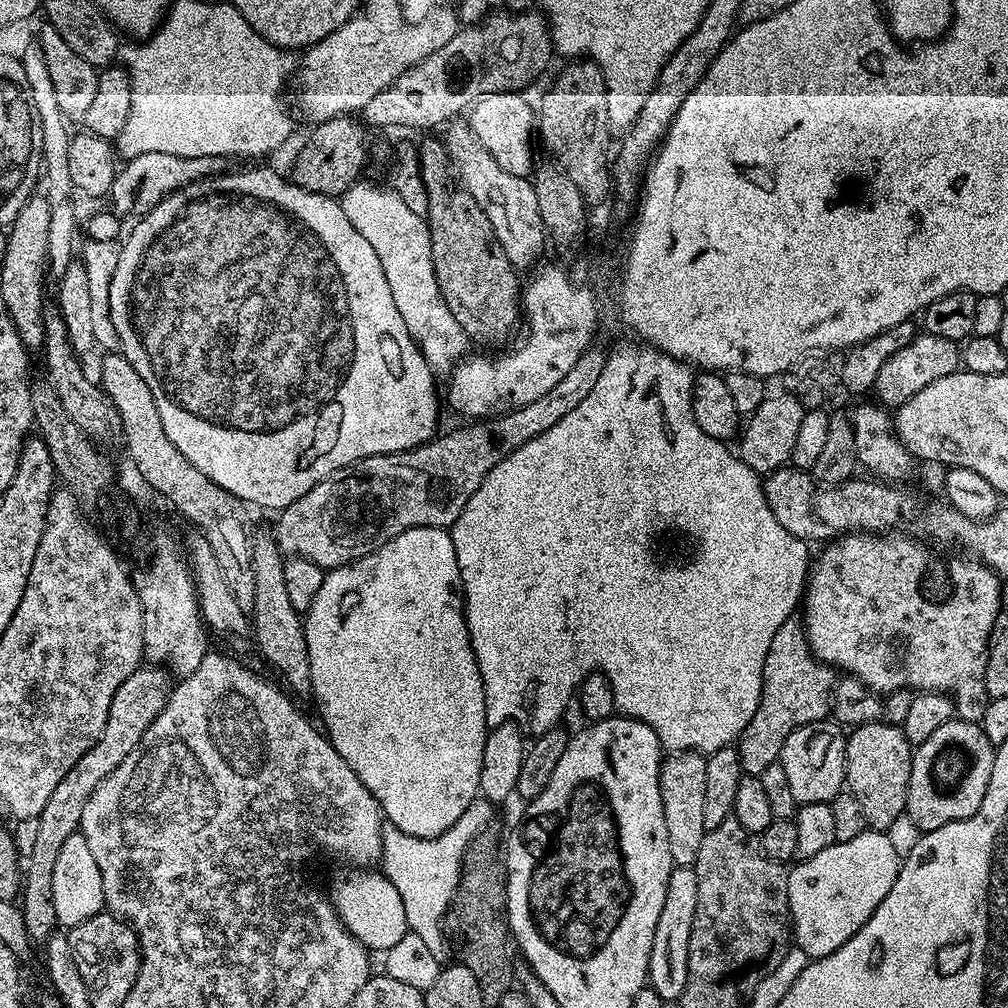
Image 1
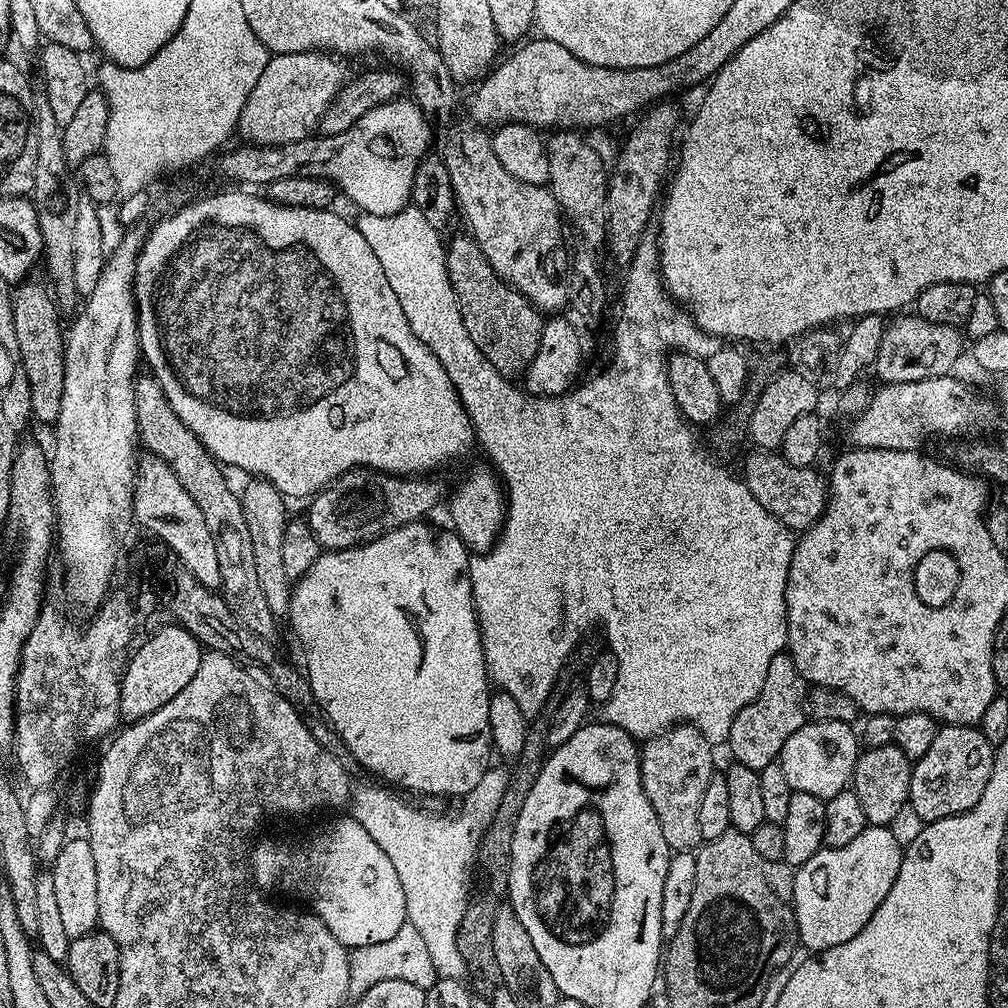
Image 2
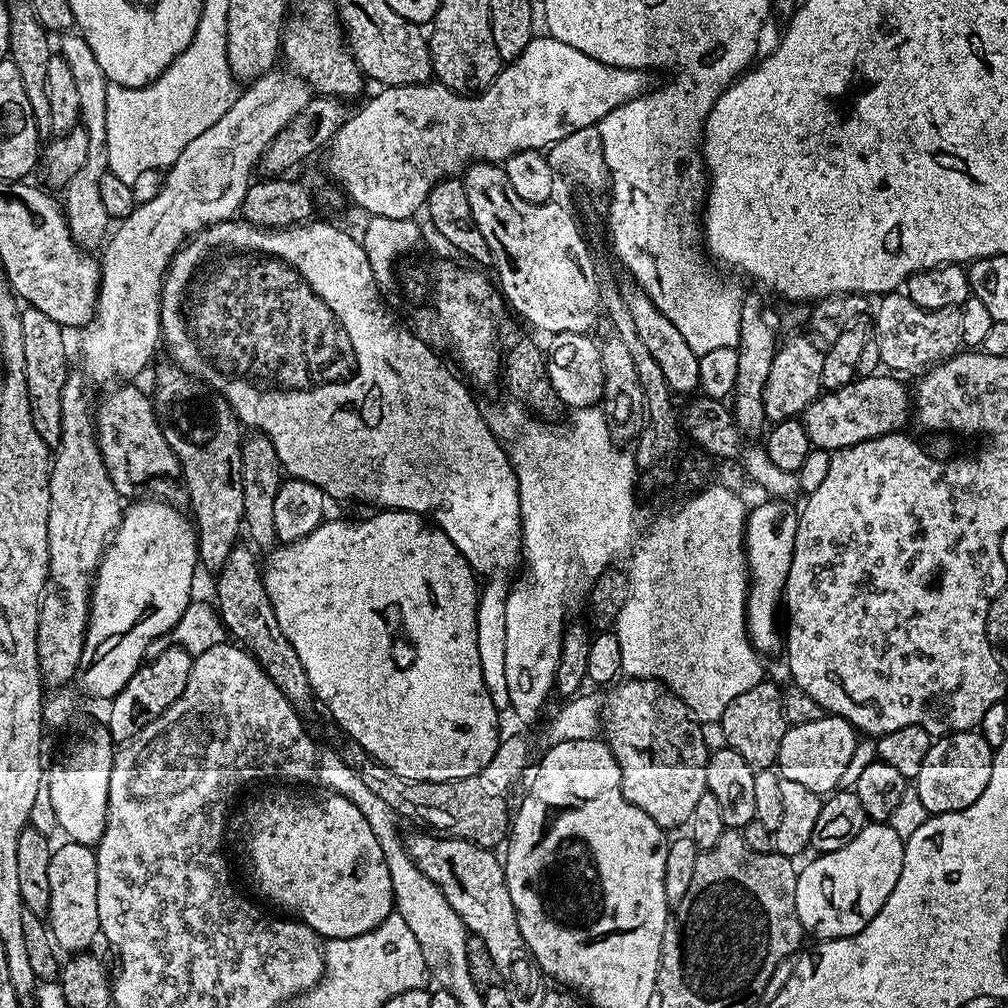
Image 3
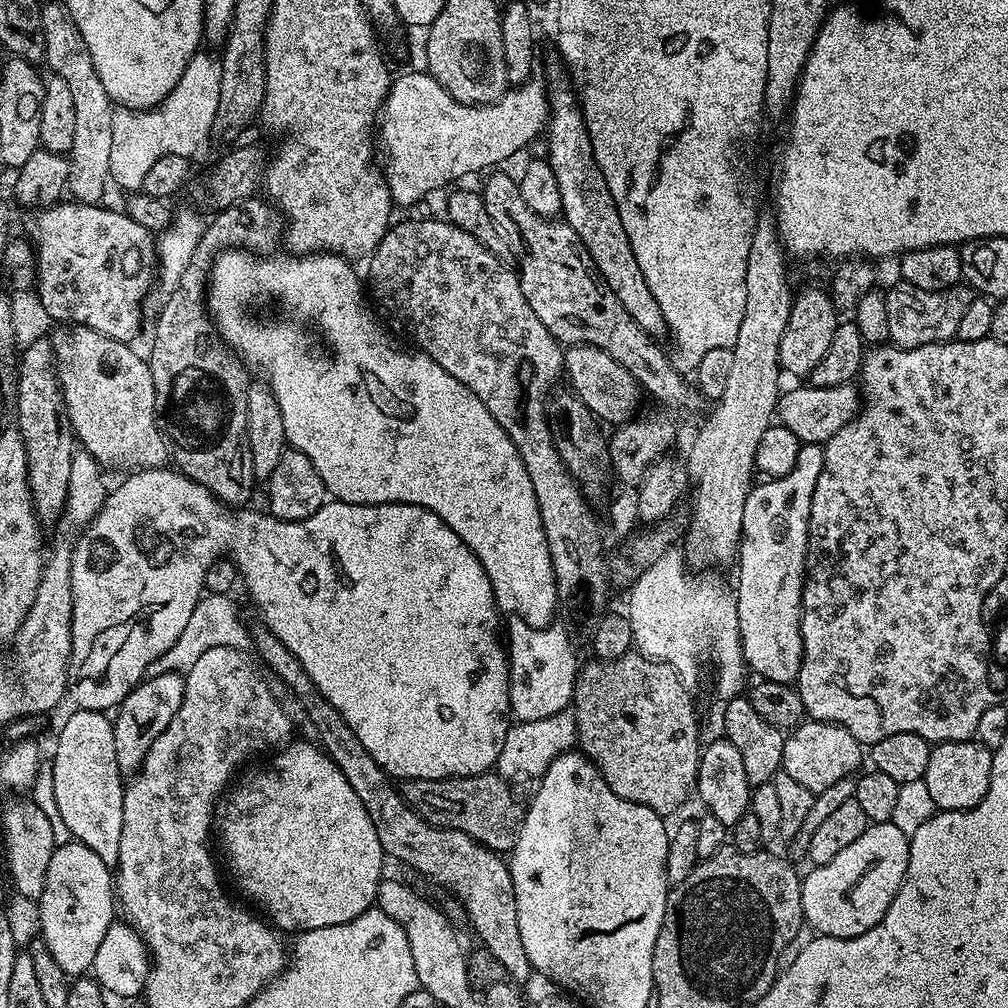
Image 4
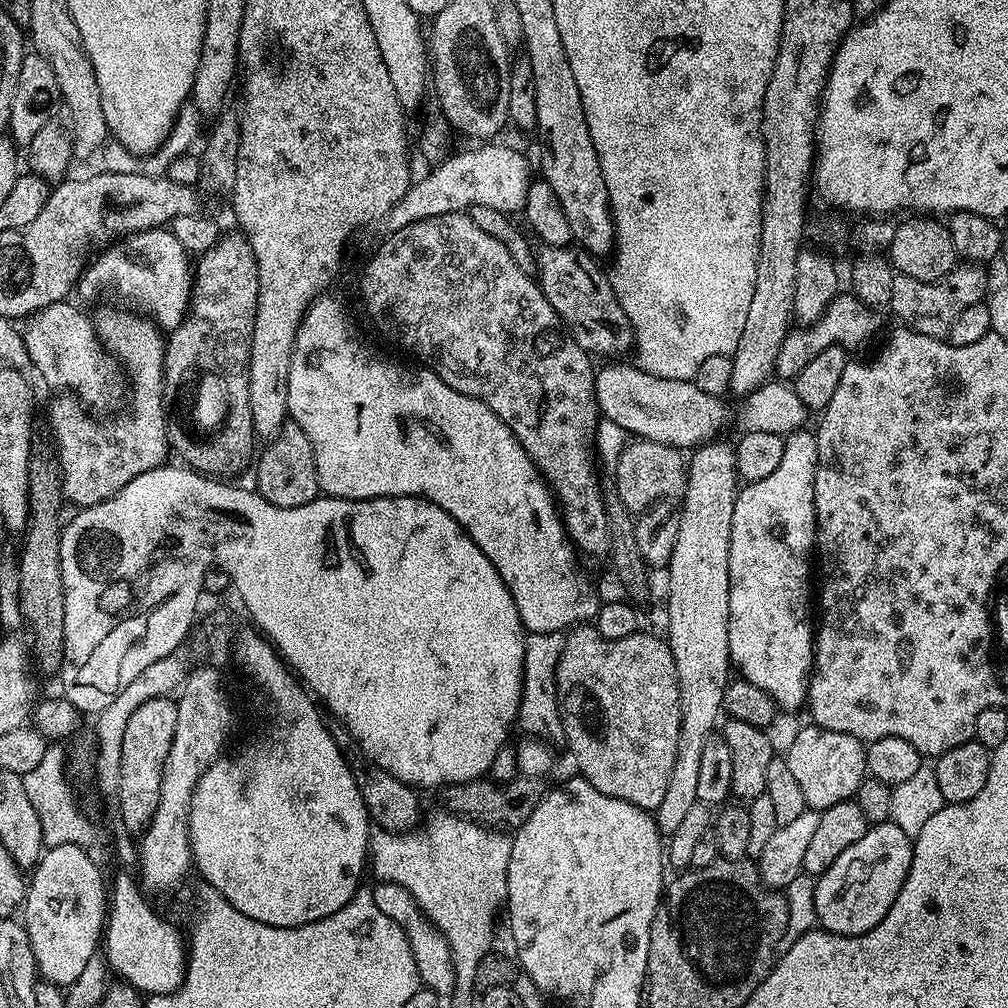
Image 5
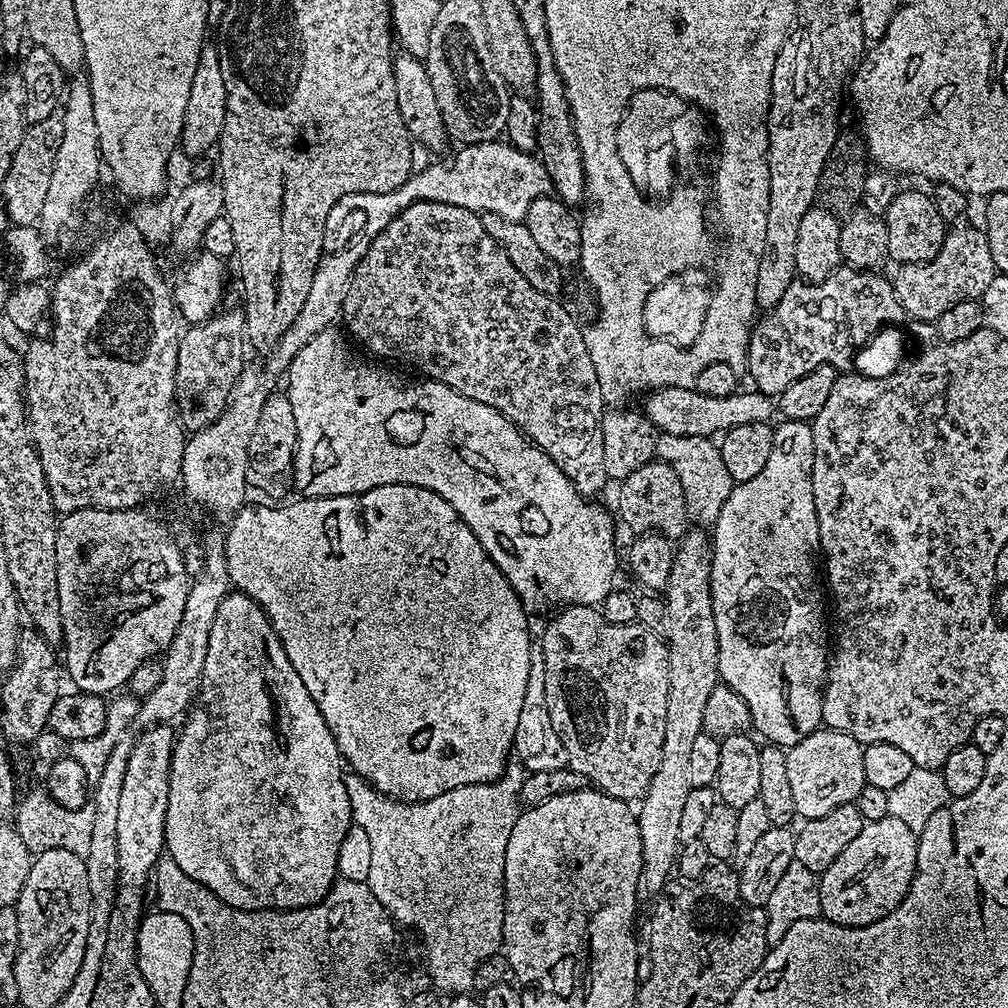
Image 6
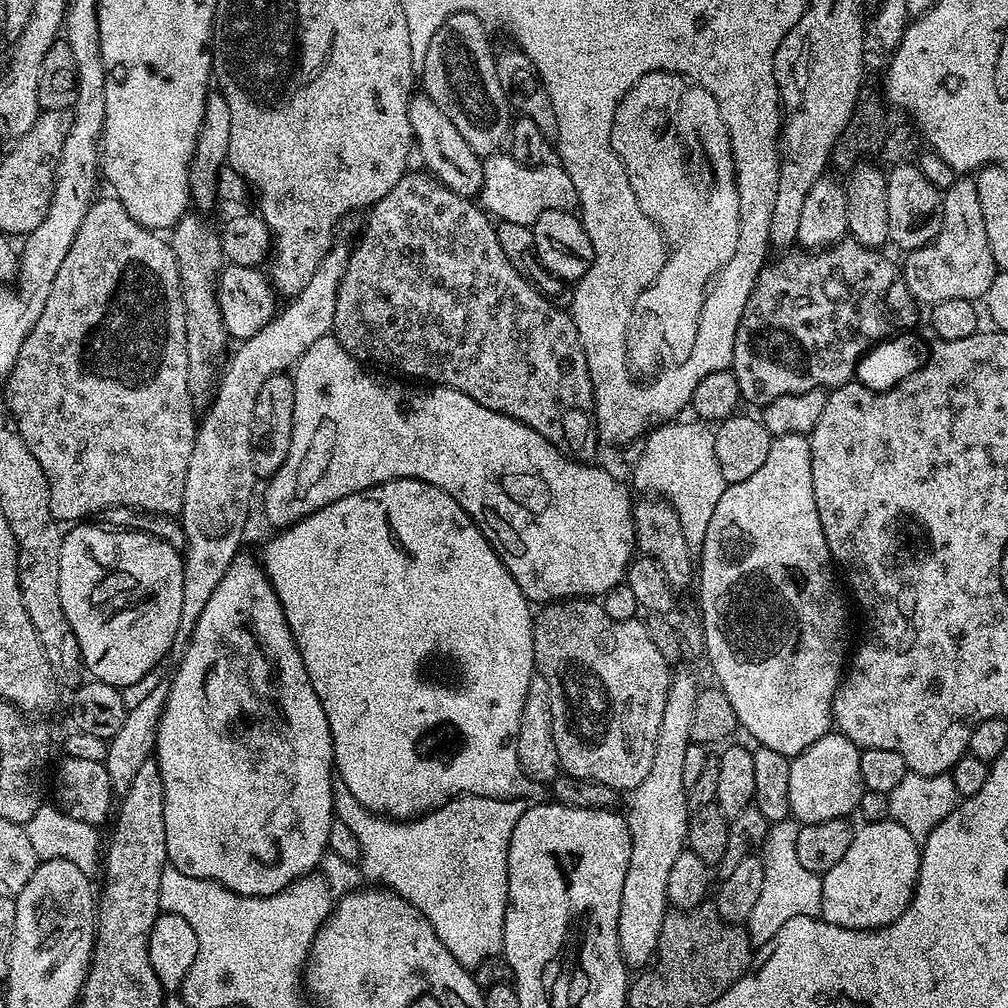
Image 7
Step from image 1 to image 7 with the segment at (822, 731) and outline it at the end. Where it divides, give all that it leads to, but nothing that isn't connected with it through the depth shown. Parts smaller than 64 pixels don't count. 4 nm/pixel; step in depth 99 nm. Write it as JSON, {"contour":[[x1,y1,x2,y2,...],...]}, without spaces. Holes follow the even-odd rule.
{"contour":[[829,730,825,736,818,738,806,750,802,750,790,760,790,810,800,824,813,824,814,822,830,822,842,820,859,809,860,799,866,791,862,782,862,766,860,765,861,749,856,747,850,738,846,738,839,730]]}

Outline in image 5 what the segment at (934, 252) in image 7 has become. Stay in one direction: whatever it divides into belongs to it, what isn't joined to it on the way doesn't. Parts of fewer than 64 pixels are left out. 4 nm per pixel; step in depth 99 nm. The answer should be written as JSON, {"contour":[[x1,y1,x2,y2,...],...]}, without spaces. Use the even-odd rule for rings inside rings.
{"contour":[[971,262,961,263,950,274,934,282,918,282,909,276,894,275,894,290,890,312,897,316,903,327,910,328,918,334,937,338,947,337,954,318,966,310,966,306,981,303,989,295,990,283,984,277,985,269]]}

